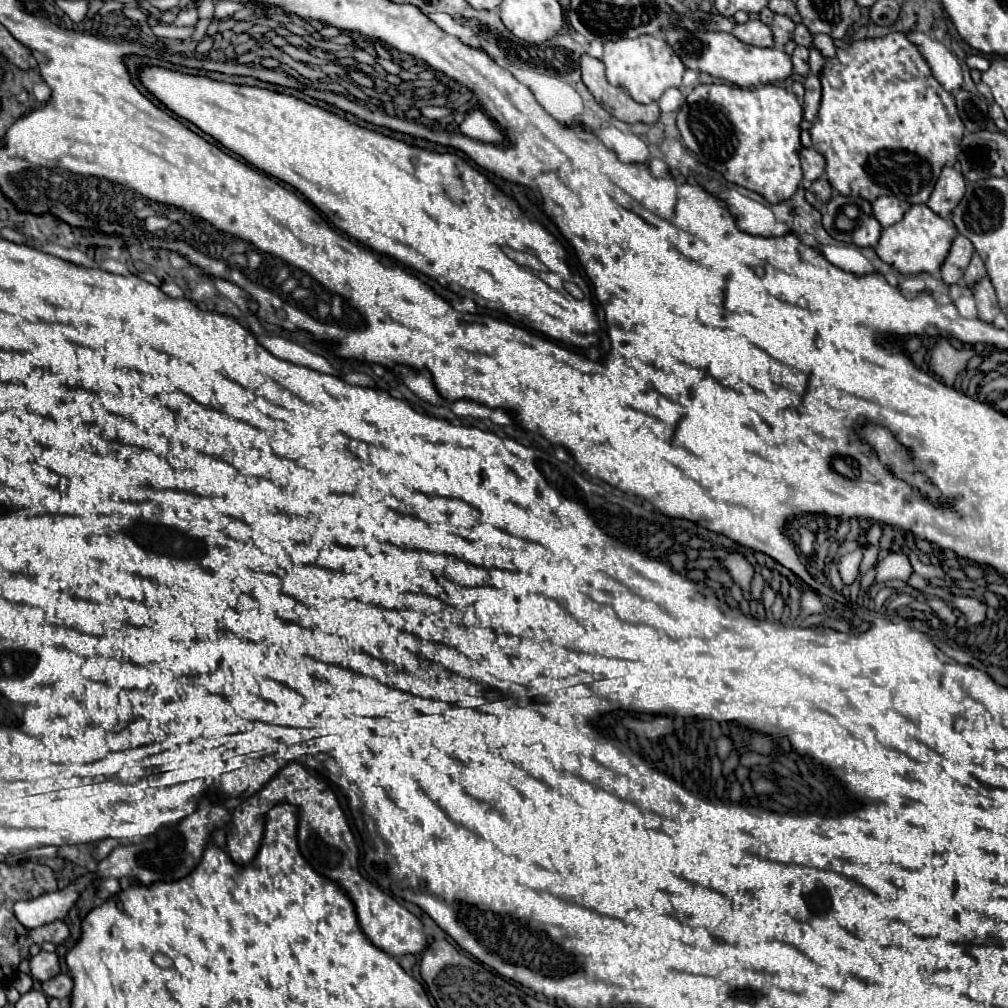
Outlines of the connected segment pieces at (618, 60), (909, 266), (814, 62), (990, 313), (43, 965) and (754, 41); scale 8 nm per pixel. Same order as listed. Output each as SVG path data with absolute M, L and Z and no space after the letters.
M640 35L636 39L626 37L606 43L602 63L606 65L608 83L624 87L630 93L630 97L638 103L658 101L668 87L682 85L682 75L684 75L682 61L678 59L678 55L674 55L674 51L668 47L664 39L656 39L652 35Z
M912 205L898 223L894 223L882 231L882 237L876 245L876 253L884 263L892 265L898 273L938 275L940 267L952 247L954 237L956 237L956 229L946 219L942 219L938 213L934 213L928 205Z
M810 48L809 64L810 72L819 75L822 72L825 63L824 56L817 49Z
M984 277L974 287L974 299L976 299L976 307L978 307L978 317L984 323L992 323L994 317L1000 313L1000 305L998 305L996 291L994 291L994 287L992 287L988 277Z
M40 951L38 955L32 957L30 971L32 971L34 979L44 983L44 981L48 981L48 979L52 979L52 977L56 977L60 973L60 961L58 961L56 953Z
M760 19L756 21L746 21L746 23L738 23L732 31L742 43L754 45L754 47L774 47L774 39L772 39L772 31L768 25L764 25Z

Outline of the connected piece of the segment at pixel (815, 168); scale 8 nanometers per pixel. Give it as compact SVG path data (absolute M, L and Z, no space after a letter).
M802 149L800 151L800 163L802 163L802 171L804 177L810 181L816 181L824 175L824 157L816 151L816 149Z

